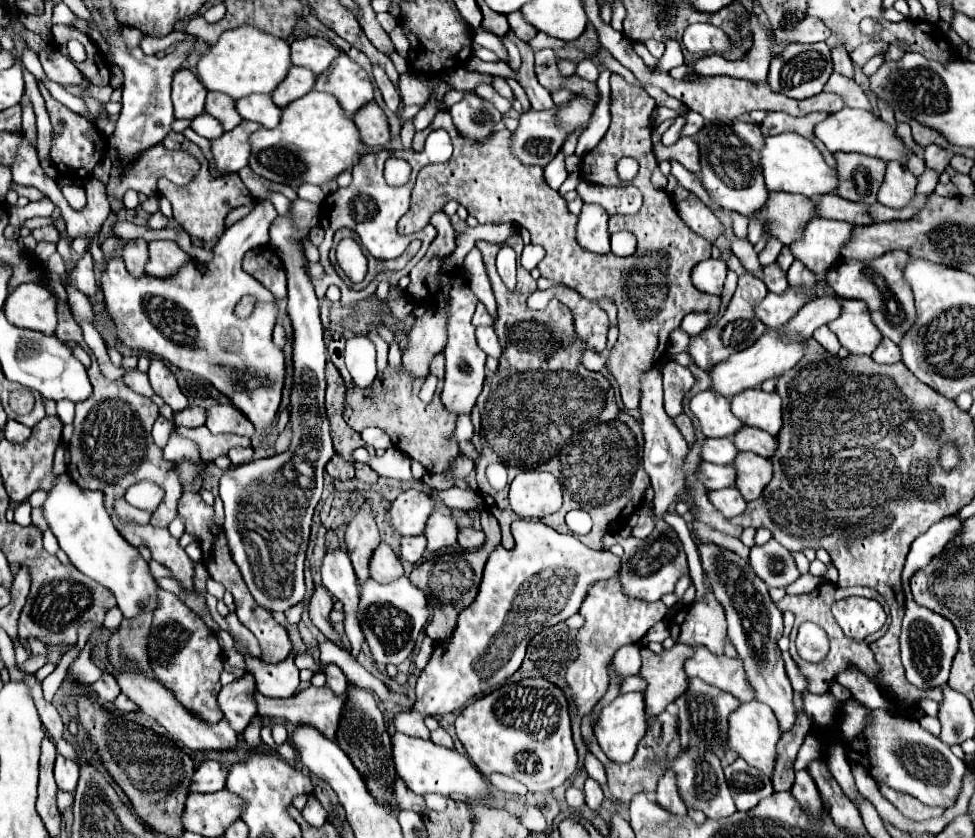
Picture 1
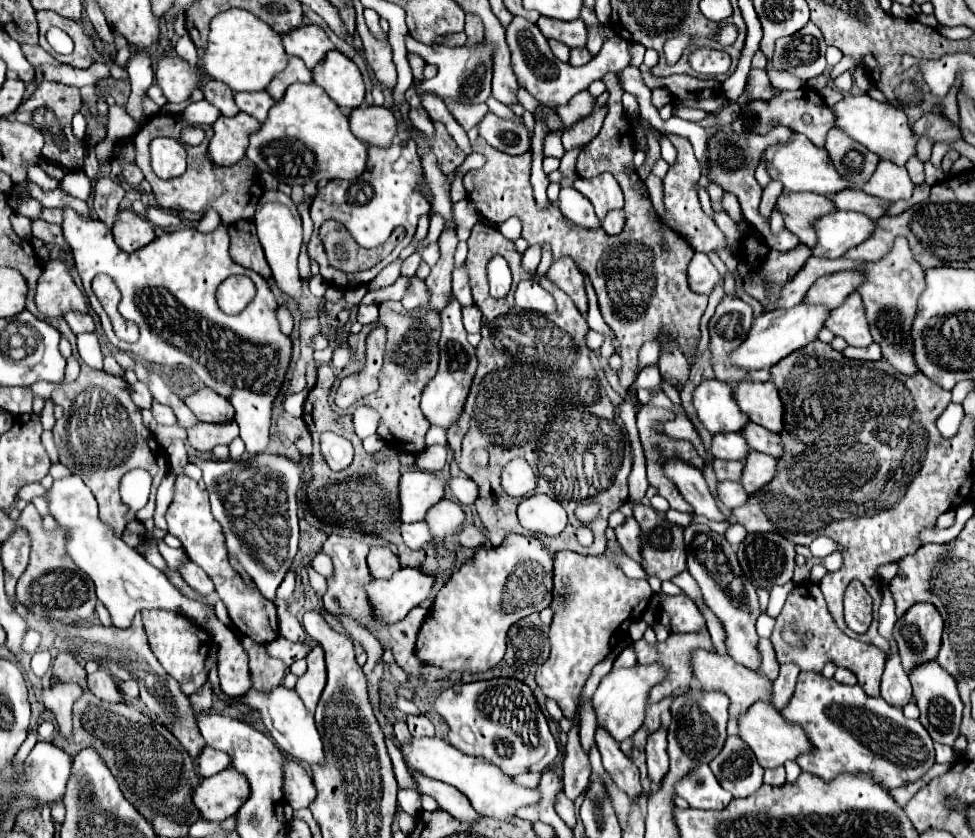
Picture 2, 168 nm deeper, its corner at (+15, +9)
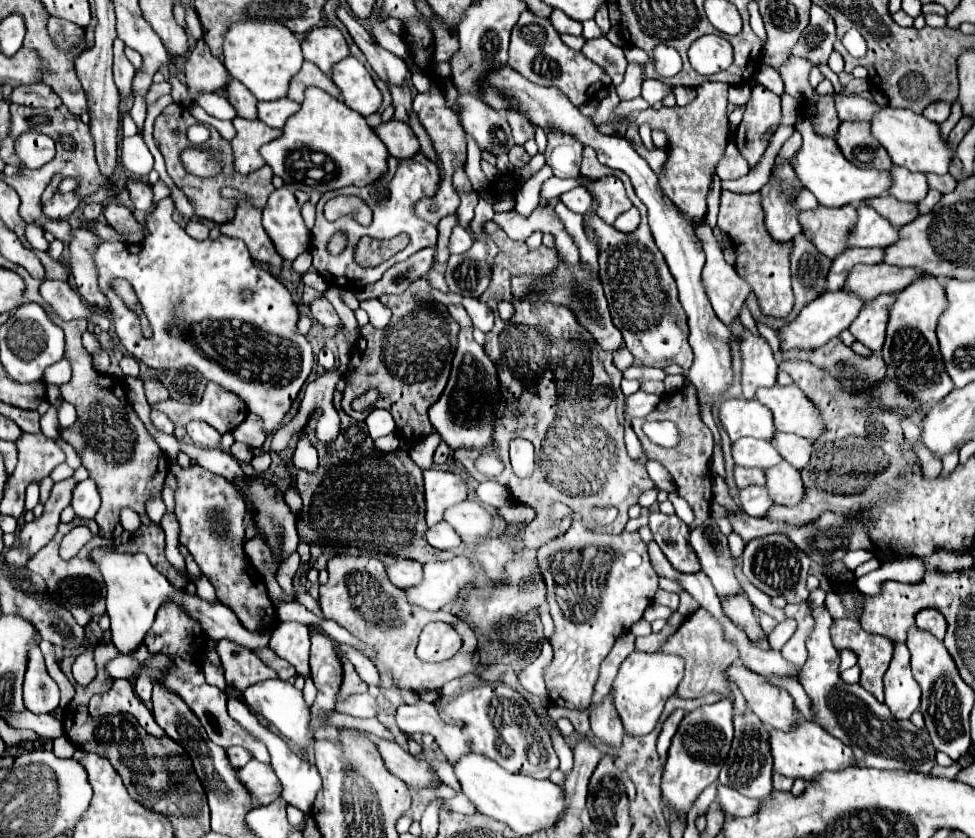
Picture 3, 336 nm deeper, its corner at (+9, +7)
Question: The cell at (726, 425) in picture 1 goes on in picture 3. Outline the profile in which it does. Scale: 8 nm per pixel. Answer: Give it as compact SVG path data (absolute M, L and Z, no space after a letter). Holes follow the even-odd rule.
M722 400L720 420L732 442L744 436L772 440L776 434L772 412L758 400Z

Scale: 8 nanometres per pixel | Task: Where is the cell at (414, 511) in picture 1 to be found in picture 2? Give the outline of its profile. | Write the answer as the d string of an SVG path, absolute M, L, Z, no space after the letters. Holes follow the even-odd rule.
M408 468L400 476L398 502L400 522L418 522L426 510L444 498L444 482L430 472Z

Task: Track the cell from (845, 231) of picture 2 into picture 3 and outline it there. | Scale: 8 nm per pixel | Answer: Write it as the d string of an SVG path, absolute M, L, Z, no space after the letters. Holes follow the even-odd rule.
M868 204L858 206L858 222L850 232L850 248L886 248L898 240L898 228L892 226L884 216L874 212Z

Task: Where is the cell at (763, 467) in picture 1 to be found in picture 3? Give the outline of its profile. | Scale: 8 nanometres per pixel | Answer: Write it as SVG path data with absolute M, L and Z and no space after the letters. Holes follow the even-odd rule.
M780 462L778 466L766 470L766 488L772 500L782 506L796 506L802 502L804 496L800 472L788 462Z

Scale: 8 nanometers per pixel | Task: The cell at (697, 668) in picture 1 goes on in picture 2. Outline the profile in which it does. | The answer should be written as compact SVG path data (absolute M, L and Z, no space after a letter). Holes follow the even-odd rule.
M694 650L692 652L692 672L694 678L702 684L704 690L722 690L728 694L732 706L738 712L748 710L748 706L752 706L758 700L770 702L772 700L772 690L770 690L770 680L758 672L748 670L746 666L740 666L738 662L734 662L728 654L718 654L718 652L710 652L710 650Z

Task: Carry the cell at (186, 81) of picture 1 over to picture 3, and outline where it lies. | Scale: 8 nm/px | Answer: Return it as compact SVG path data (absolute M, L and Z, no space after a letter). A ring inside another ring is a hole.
M198 40L196 48L190 52L184 74L188 78L188 90L192 98L196 98L200 92L224 90L232 80L226 72L226 66L216 56L212 56L204 40Z

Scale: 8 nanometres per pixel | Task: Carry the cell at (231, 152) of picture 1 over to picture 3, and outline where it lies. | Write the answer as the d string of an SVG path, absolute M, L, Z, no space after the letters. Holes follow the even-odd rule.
M234 118L232 122L238 132L236 138L230 142L234 150L234 168L240 174L250 174L266 164L260 156L260 146L282 136L282 130L274 130L260 120Z

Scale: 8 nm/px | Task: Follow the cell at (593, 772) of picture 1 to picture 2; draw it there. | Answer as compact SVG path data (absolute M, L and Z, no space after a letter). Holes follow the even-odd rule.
M586 702L582 708L582 718L580 718L580 742L584 752L588 752L590 746L594 744L594 732L596 732L596 716L590 702Z

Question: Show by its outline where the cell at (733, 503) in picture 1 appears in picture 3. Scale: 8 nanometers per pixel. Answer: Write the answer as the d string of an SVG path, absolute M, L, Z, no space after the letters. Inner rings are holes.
M748 486L740 490L740 506L750 516L764 518L772 504L774 500L770 500L770 494L766 492L764 486Z

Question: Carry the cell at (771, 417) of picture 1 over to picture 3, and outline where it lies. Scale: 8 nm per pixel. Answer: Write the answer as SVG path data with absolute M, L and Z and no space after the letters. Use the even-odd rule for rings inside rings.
M798 386L760 388L756 398L772 410L778 432L816 440L826 430L818 406Z

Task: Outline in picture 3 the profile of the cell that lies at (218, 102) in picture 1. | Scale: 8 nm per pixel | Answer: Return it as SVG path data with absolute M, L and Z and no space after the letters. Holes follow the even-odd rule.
M232 80L230 86L226 88L226 96L228 96L230 104L236 108L238 116L248 118L248 120L254 120L258 116L258 110L256 110L258 100L254 98L254 94L248 88L244 88L242 82Z

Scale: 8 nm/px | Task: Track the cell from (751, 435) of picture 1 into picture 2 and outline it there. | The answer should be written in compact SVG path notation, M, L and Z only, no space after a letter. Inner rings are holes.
M748 422L748 426L744 426L744 430L740 434L744 434L748 446L756 452L764 452L764 454L770 454L774 458L778 458L782 454L782 444L780 444L778 434L768 432L760 424Z

